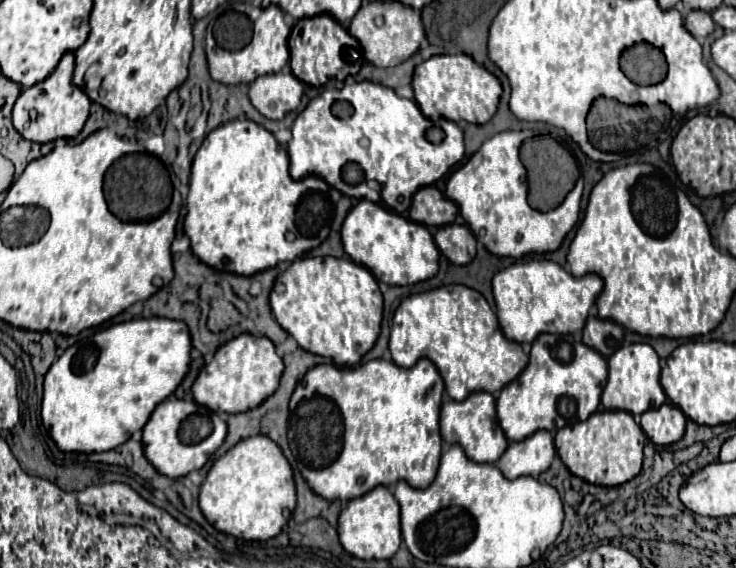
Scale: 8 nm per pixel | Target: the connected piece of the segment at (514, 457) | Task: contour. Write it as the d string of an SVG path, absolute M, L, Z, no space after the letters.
M536 431L524 441L510 443L496 467L506 475L506 479L518 479L524 475L538 477L550 467L554 457L554 437L548 431Z

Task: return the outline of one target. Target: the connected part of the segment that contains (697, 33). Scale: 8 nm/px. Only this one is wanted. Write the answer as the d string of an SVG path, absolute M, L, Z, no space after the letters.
M690 11L686 15L686 29L700 41L706 35L710 35L714 31L714 27L716 27L716 23L714 23L712 15L706 11Z

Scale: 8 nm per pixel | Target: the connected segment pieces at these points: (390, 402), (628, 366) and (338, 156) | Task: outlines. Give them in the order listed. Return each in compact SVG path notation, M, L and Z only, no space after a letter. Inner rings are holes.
M372 359L364 365L346 369L334 365L312 367L290 399L290 447L302 477L314 493L328 501L350 501L378 485L388 487L402 479L412 487L426 489L434 481L440 461L443 440L438 413L442 406L442 393L444 381L428 359L420 359L410 369L402 369L384 359Z
M648 343L624 345L608 359L608 383L602 393L604 409L622 409L632 415L642 415L648 409L658 409L664 401L666 393L660 385L658 355Z
M360 81L352 85L344 85L344 89L332 89L318 97L314 97L308 107L296 117L292 125L292 139L288 143L290 157L290 175L294 179L302 179L306 175L314 175L330 183L334 189L348 197L368 199L372 203L380 203L382 207L404 213L410 207L412 195L426 185L438 181L450 167L454 167L464 157L464 141L462 131L452 121L450 129L446 127L446 137L440 143L430 143L426 139L426 131L434 127L434 121L424 117L418 109L416 101L398 97L390 87L372 81ZM348 163L356 163L362 169L362 177L344 177L344 167Z

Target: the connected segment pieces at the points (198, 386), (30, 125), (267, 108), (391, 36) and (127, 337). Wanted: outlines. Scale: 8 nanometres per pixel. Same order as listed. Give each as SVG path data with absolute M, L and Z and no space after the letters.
M244 333L224 343L212 361L200 371L192 385L192 395L198 405L204 405L216 413L244 413L262 405L276 389L284 371L282 359L276 355L274 343L264 335Z
M66 53L60 59L58 67L44 81L20 93L12 111L12 121L16 131L24 139L36 141L36 143L50 143L60 137L72 139L82 131L90 115L90 99L80 87L72 83L72 71L74 71L74 53Z
M292 73L262 75L250 83L250 103L268 119L284 119L300 105L304 93L302 81Z
M372 1L362 5L350 23L350 35L360 41L366 59L376 67L400 65L412 57L425 40L421 11L398 1Z
M150 317L150 319L134 319L134 321L126 321L126 323L118 323L118 325L112 325L108 329L102 329L98 331L96 335L92 335L88 341L82 341L82 343L76 343L76 345L70 345L54 363L52 367L48 369L44 377L44 399L42 399L42 421L44 421L44 427L48 429L50 437L54 439L54 443L58 445L60 451L70 451L70 453L102 453L102 451L110 451L122 443L126 443L130 439L130 435L134 431L140 431L146 421L150 419L154 407L158 403L162 403L168 395L174 393L174 389L182 383L184 375L188 373L190 369L190 351L192 351L192 339L190 339L190 331L188 331L188 325L184 321L174 321L174 319L166 319L166 317Z

